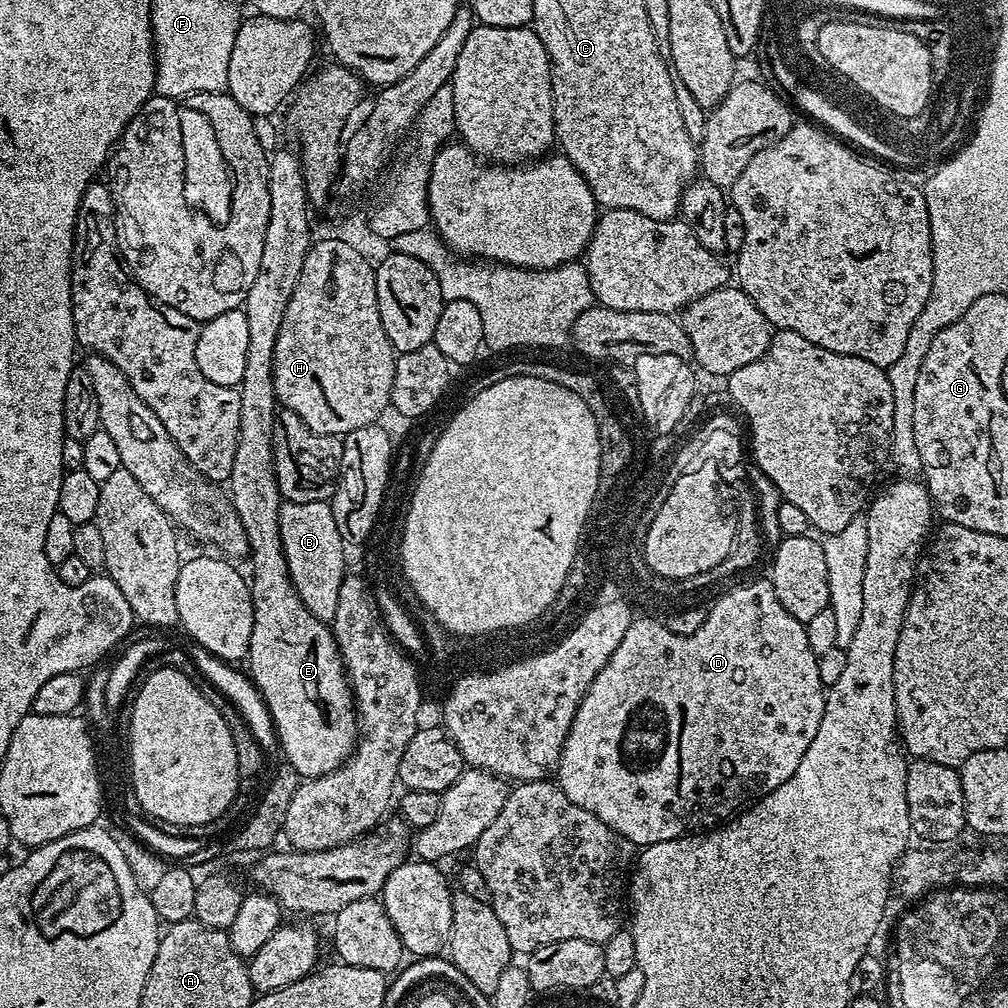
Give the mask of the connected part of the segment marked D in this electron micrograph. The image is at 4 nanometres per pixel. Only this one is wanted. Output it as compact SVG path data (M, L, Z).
M764 578L764 580L754 581L753 584L746 584L734 587L718 595L720 597L717 598L716 605L712 609L710 607L707 609L702 626L698 626L698 630L694 630L694 634L689 636L670 634L670 630L666 630L666 626L659 619L633 619L632 625L626 630L626 638L622 638L622 642L618 642L618 650L614 650L614 654L610 654L610 660L606 662L606 666L602 666L602 670L596 675L594 682L588 687L588 692L582 698L578 710L574 714L574 722L566 734L564 749L554 769L555 783L560 785L560 789L564 791L566 798L570 798L570 802L574 802L574 806L582 806L582 810L590 810L590 814L594 814L594 818L606 822L608 828L612 828L618 834L622 834L633 846L647 846L654 842L666 842L679 836L687 836L699 833L701 830L711 829L713 826L727 821L729 817L739 813L745 806L762 799L766 794L770 794L774 790L778 790L778 786L782 786L782 782L786 782L786 778L790 778L794 774L794 770L798 770L798 762L802 762L802 754L806 754L810 742L814 742L814 734L818 734L818 722L822 722L822 714L824 713L826 689L822 678L818 678L817 656L814 654L814 650L810 650L810 641L806 638L806 630L804 629L805 621L791 616L786 610L786 606L782 606L782 602L778 602L778 594L774 590L771 579Z

